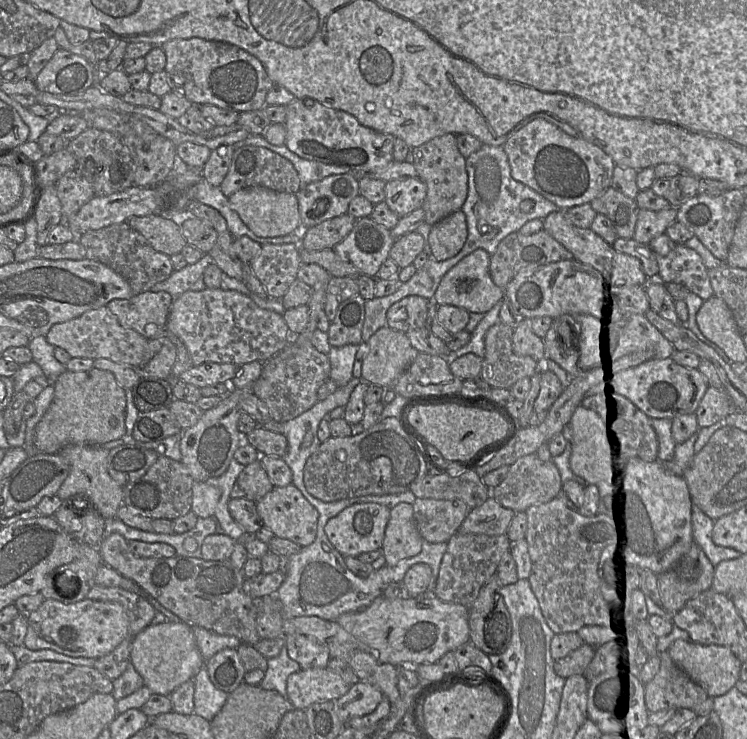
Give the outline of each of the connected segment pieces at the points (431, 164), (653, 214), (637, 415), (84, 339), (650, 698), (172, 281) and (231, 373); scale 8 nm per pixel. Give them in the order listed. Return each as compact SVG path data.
M444 134L411 148L407 161L413 163L418 178L427 186L427 194L422 206L427 224L433 226L450 214L461 210L468 193L468 174L466 158L456 145L455 134Z
M640 209L634 239L640 243L649 245L657 236L666 233L670 224L677 220L677 209L652 211Z
M597 393L585 397L581 406L596 412L604 422L615 443L628 460L653 462L658 460L659 443L650 418L631 402L614 393Z
M106 306L89 310L66 322L54 324L45 336L54 347L64 349L71 357L105 358L137 367L145 357L149 340L133 329L123 327Z
M667 652L660 654L660 669L643 688L644 702L650 713L665 709L690 709L697 716L714 711L713 698L680 667Z
M204 254L198 262L188 264L181 270L174 270L166 280L155 284L151 291L164 291L176 298L190 290L192 285L202 278L211 263L213 262L210 254Z
M205 362L192 366L180 374L180 379L197 387L205 387L218 383L230 385L235 377L238 366L230 363Z

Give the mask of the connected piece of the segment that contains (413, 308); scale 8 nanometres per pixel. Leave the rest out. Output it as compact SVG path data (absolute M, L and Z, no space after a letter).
M411 295L394 303L387 311L387 327L401 332L425 328L429 309L426 298Z

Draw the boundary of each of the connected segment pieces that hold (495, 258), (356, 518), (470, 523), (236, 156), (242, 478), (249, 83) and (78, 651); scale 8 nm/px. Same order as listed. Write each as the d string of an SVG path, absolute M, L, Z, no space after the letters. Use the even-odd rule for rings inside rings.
M544 230L528 235L514 232L503 238L491 255L489 272L493 282L504 289L522 269L571 259L573 254Z
M366 502L355 503L330 518L324 531L333 547L343 556L358 557L362 553L381 549L390 509L384 505Z
M490 497L481 506L470 510L458 532L488 536L506 535L515 514L515 511Z
M244 146L232 155L229 171L219 187L226 197L249 187L263 187L296 195L301 184L295 167L288 159L264 147Z
M260 460L244 466L237 477L231 498L243 498L257 502L274 488Z
M193 37L173 39L161 46L166 54L165 72L169 75L172 91L185 96L195 105L211 104L223 109L247 112L266 106L266 95L273 87L265 67L254 55L233 44Z
M45 599L41 606L27 615L28 629L24 646L30 650L49 649L71 656L99 659L115 650L129 635L129 618L116 602L84 599L65 604Z

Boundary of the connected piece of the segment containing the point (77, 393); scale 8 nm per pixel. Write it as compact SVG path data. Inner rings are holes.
M95 367L82 372L66 370L53 382L53 387L52 403L36 426L35 446L41 454L57 454L68 445L102 446L126 434L126 394L111 372Z

